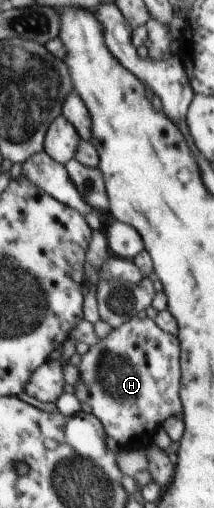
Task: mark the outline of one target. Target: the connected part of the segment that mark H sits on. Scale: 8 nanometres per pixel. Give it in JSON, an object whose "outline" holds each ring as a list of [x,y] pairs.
{"outline":[[[129,319],[125,324],[114,328],[106,338],[100,339],[80,358],[81,364],[77,367],[80,370],[80,381],[73,385],[74,394],[79,402],[91,406],[93,414],[102,422],[107,436],[117,440],[121,450],[147,449],[147,441],[163,428],[169,417],[181,418],[183,407],[179,394],[180,342],[178,336],[161,330],[153,319]]]}

